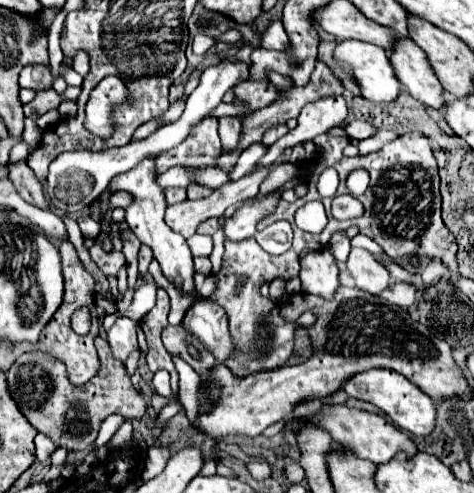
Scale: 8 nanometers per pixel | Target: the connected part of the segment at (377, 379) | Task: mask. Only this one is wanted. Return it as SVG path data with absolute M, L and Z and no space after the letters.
M370 369L370 371L358 373L358 375L354 375L352 379L348 379L344 383L344 391L350 397L356 397L356 399L362 399L362 401L368 401L368 403L380 407L392 419L394 425L398 425L400 429L404 429L408 433L426 437L434 429L434 423L436 423L436 405L434 405L434 401L420 387L416 387L414 383L410 383L406 377L402 377L396 371Z

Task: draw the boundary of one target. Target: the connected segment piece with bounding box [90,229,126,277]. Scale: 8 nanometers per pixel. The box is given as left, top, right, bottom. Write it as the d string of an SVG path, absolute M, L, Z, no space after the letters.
M114 229L114 251L106 253L100 245L94 245L94 247L90 247L90 255L96 261L96 265L102 269L102 273L108 275L108 277L116 275L118 269L126 263L124 253L122 253L122 243L118 239L118 231L116 229Z

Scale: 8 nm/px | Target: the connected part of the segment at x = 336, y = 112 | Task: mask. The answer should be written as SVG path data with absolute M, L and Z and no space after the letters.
M328 95L328 99L318 99L306 105L298 117L298 127L288 131L274 145L270 145L256 167L270 167L284 149L294 147L302 141L312 141L316 135L328 133L346 119L346 113L346 101L342 95Z

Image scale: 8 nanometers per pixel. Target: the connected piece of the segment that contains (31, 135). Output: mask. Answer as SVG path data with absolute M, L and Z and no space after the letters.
M24 119L24 141L28 143L28 145L32 145L32 149L30 151L34 151L34 147L38 145L38 141L40 141L40 137L42 137L42 131L36 127L36 123L32 121L32 119Z

